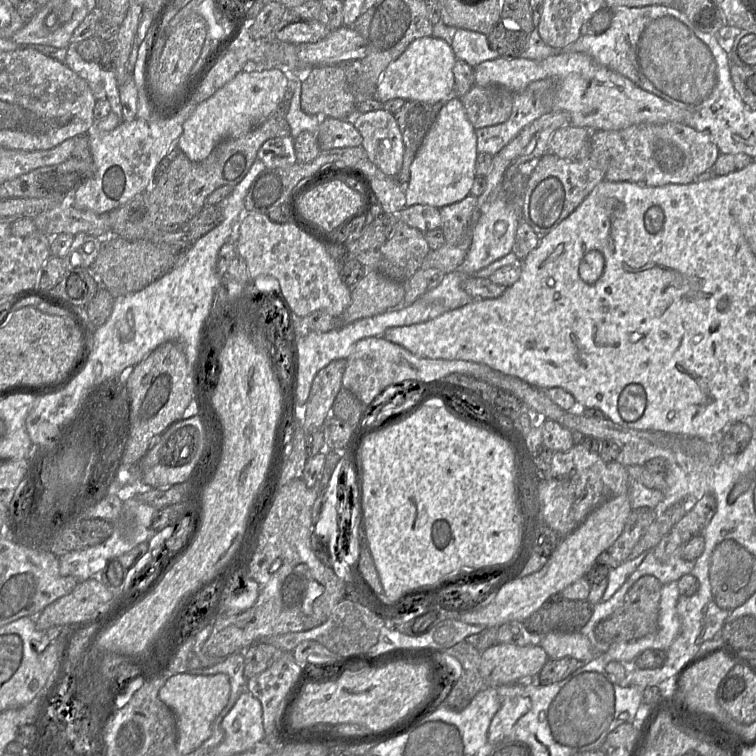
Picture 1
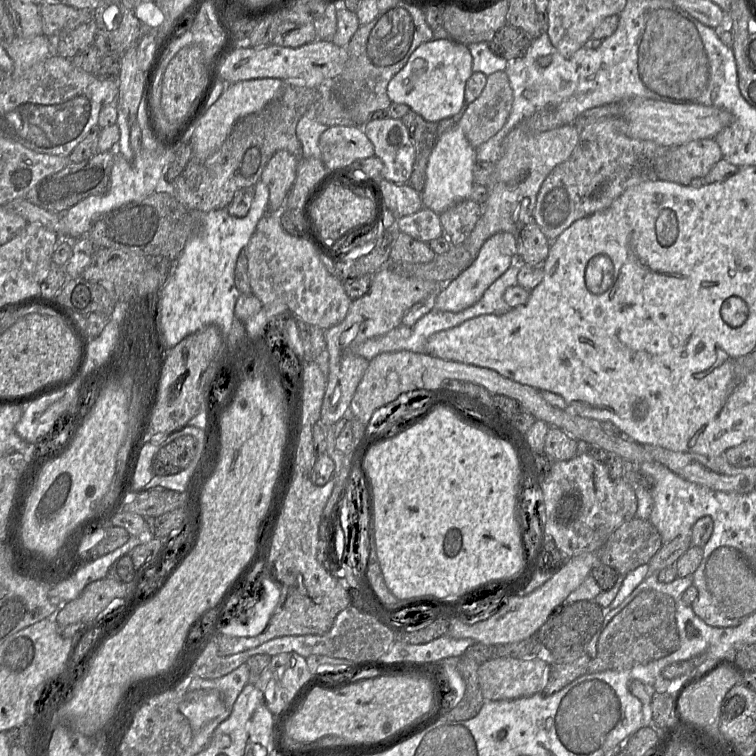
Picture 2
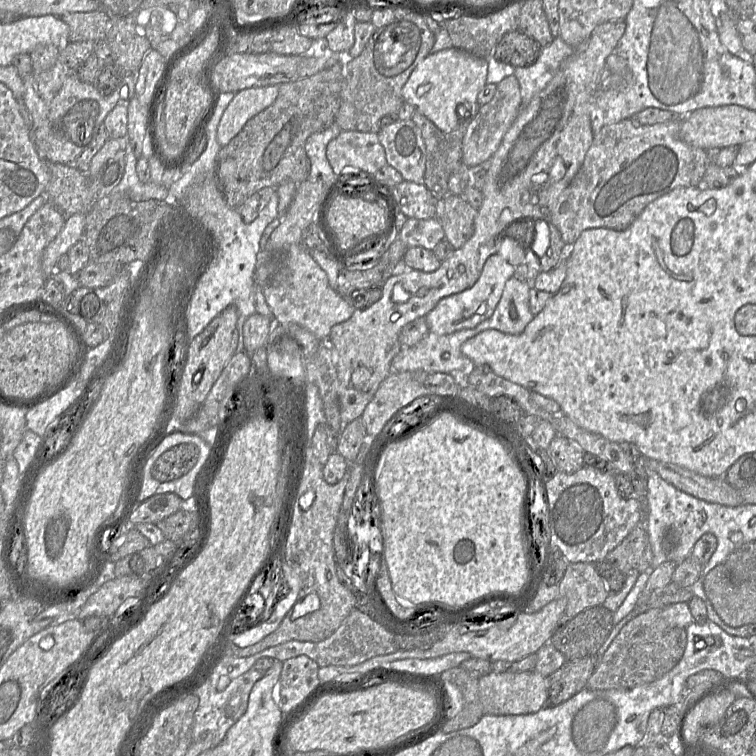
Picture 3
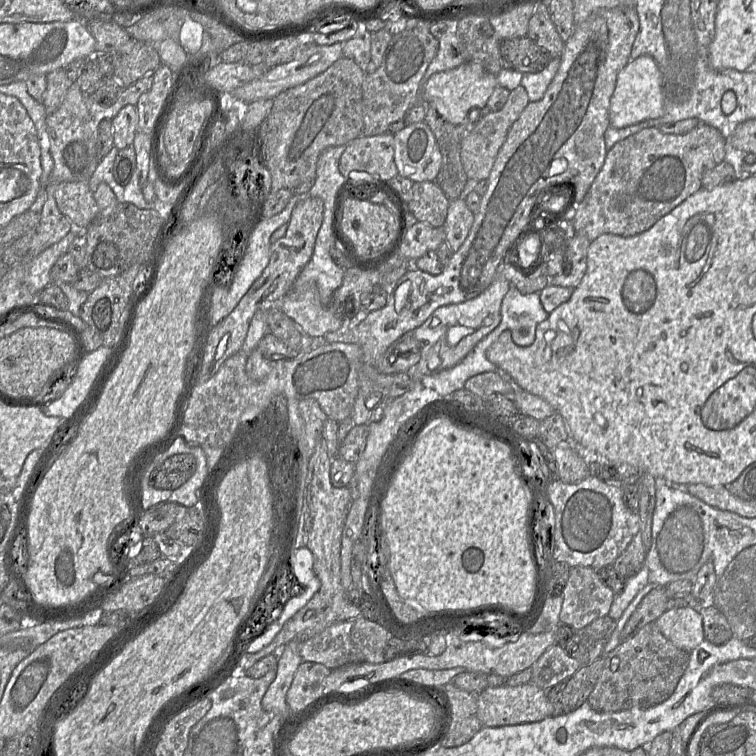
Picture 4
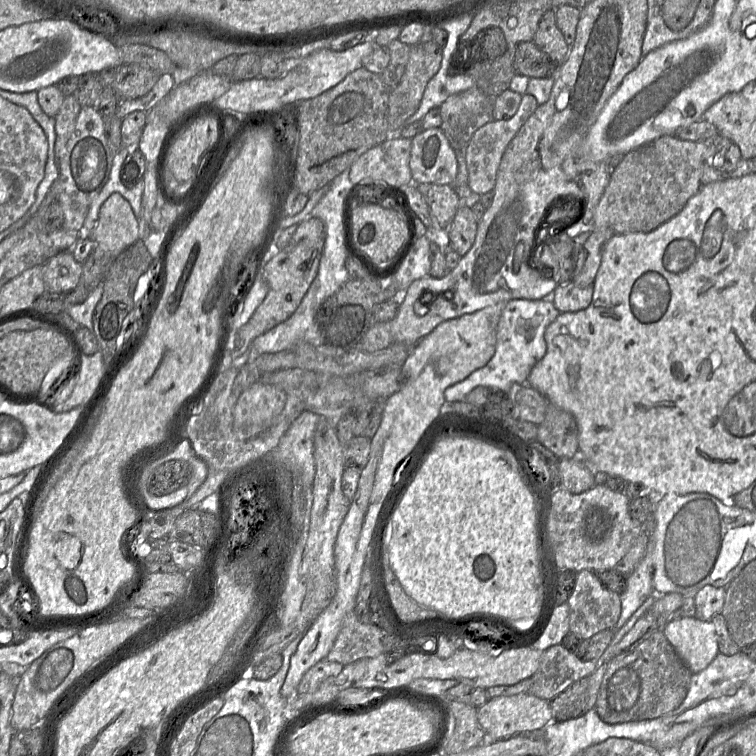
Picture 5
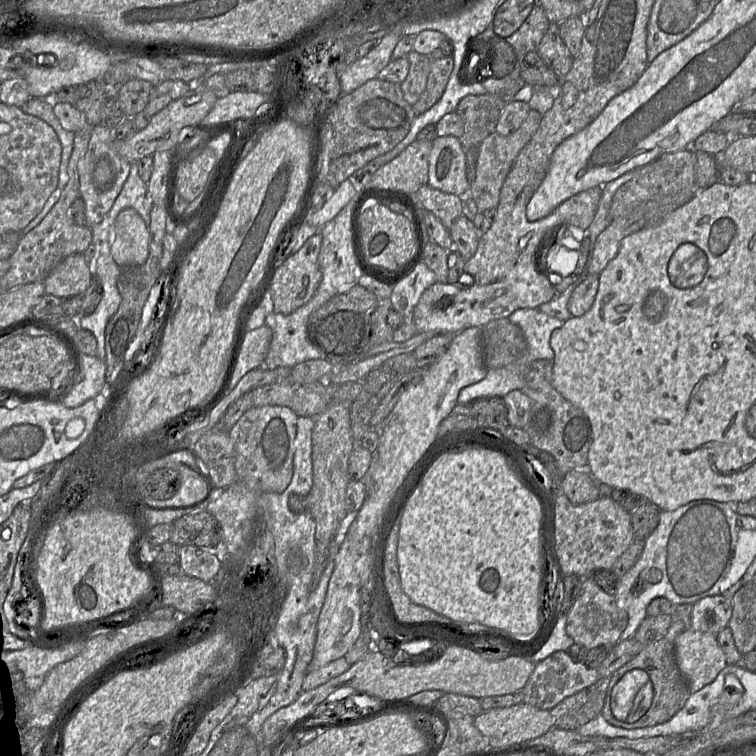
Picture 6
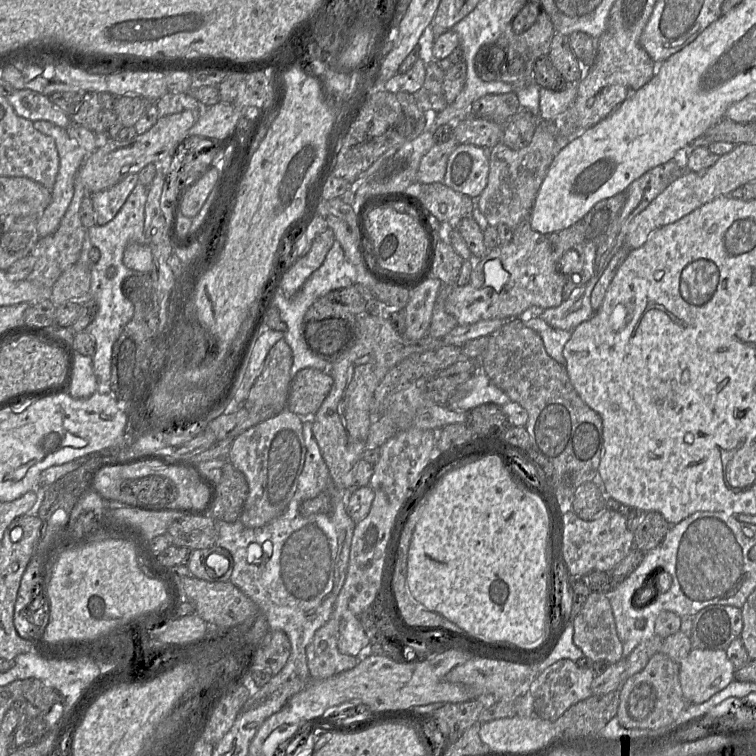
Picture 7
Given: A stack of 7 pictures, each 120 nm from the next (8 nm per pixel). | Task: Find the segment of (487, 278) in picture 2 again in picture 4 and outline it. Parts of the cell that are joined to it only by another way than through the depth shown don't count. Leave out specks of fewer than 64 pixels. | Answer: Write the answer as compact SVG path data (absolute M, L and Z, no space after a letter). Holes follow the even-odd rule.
M497 276L476 298L436 309L421 326L412 331L413 337L420 343L420 360L415 368L411 368L407 373L412 374L414 378L420 378L434 375L459 363L499 325L502 300L509 288L510 282L503 276Z

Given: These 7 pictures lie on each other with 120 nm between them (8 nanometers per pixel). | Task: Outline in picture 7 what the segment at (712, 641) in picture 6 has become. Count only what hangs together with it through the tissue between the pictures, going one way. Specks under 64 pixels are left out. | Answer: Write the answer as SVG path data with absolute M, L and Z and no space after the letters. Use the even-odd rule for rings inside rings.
M693 648L679 666L682 693L691 704L707 701L735 679L736 668L724 650Z

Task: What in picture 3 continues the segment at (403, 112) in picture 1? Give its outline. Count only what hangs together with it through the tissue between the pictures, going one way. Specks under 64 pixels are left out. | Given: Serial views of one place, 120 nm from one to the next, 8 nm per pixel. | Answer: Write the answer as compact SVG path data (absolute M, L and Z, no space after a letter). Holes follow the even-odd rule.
M415 110L411 120L420 129L426 147L423 184L439 201L449 195L448 180L462 162L462 140L470 117L460 115L460 125L451 132L438 129L426 116Z

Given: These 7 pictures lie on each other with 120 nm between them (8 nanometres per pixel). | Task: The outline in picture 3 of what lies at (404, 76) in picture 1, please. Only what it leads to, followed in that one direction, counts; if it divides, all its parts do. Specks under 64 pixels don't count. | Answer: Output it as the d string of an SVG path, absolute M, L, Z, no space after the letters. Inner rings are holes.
M454 47L429 53L411 72L402 88L402 97L438 129L448 133L459 127L461 113L470 117L477 113L477 95L487 83L487 72L485 58Z

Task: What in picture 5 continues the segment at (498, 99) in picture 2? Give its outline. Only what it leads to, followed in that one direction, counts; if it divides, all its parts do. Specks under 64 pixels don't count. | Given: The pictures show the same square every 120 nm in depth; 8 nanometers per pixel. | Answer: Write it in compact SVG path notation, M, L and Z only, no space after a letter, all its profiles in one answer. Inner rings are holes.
M525 93L522 95L519 108L513 117L508 120L493 119L473 133L466 149L468 185L472 192L479 195L485 195L493 191L499 165L507 146L528 118L533 114L537 106L538 102L536 99L532 95Z

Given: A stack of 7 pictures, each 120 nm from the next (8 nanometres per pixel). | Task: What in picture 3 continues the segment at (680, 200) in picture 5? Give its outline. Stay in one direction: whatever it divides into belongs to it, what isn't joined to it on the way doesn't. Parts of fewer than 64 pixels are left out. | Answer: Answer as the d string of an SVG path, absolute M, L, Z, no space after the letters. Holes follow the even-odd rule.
M681 118L652 125L643 125L632 119L625 119L606 125L599 133L594 134L593 142L579 171L550 210L549 221L558 229L568 246L573 245L587 229L626 230L651 202L675 188L703 186L702 178L710 164L710 154L704 149L690 146L682 141L679 136L680 127Z

